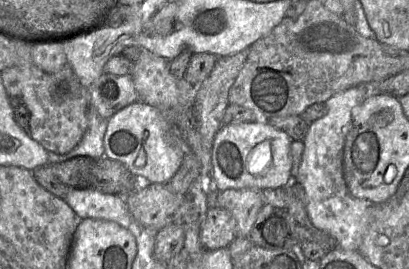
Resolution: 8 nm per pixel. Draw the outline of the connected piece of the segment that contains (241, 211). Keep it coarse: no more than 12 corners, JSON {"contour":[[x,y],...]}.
{"contour":[[217,190],[216,204],[232,213],[237,236],[249,238],[262,191]]}

